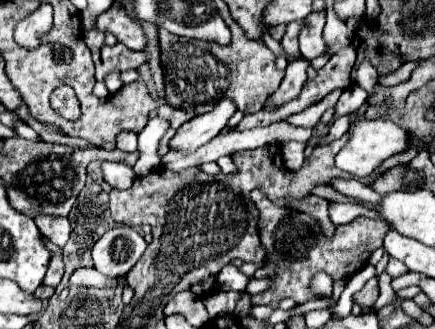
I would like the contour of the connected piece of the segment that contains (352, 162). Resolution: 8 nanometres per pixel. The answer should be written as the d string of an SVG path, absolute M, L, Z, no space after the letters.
M357 114L349 126L349 140L337 154L337 168L345 170L353 176L359 176L359 178L367 178L387 158L391 158L395 154L403 154L409 148L411 148L409 132L405 132L401 126L391 124L389 120L381 120L381 118L379 120L367 120L363 114Z

